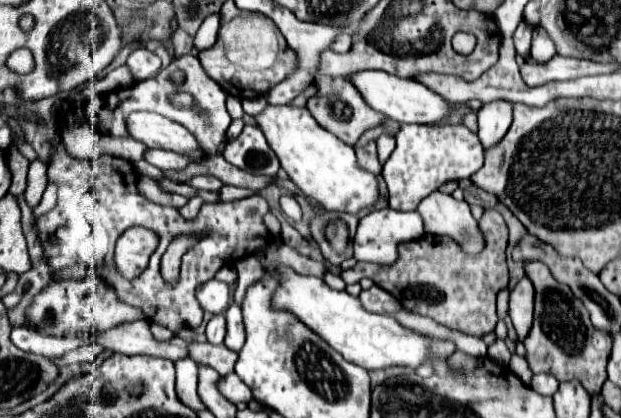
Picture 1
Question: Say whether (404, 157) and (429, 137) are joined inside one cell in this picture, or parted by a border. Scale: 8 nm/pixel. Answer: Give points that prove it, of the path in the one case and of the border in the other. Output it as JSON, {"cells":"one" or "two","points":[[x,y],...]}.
{"cells":"one","points":[[417,146]]}

